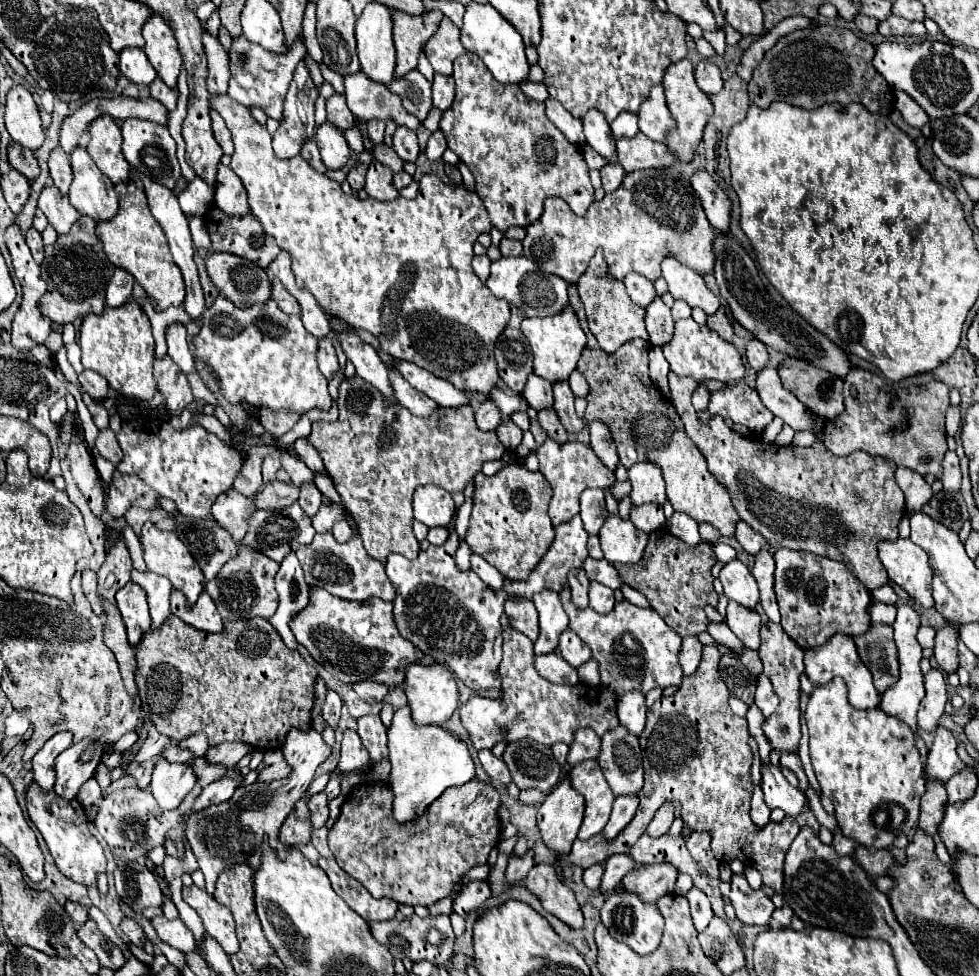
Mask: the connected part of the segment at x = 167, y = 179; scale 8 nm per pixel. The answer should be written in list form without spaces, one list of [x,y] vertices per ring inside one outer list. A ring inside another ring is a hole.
[[[126,119],[122,123],[122,137],[124,137],[124,145],[122,145],[124,157],[134,169],[138,169],[144,177],[150,177],[152,181],[168,189],[176,187],[180,177],[180,165],[176,159],[176,143],[166,127],[142,119]]]

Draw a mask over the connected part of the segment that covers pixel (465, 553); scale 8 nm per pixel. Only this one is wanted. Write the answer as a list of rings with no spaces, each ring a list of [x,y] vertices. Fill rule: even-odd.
[[[464,541],[460,543],[460,547],[458,547],[458,551],[456,551],[456,555],[454,555],[454,561],[456,561],[456,567],[460,569],[460,571],[470,571],[470,547],[466,547],[464,545]]]

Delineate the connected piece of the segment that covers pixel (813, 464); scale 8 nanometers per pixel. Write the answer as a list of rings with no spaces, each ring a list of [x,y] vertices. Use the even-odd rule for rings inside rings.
[[[670,373],[668,379],[670,401],[676,407],[686,433],[706,457],[708,469],[716,481],[728,489],[734,509],[748,527],[760,533],[774,551],[782,547],[792,551],[810,551],[844,563],[868,591],[888,583],[888,573],[878,559],[876,543],[882,539],[898,539],[896,527],[904,517],[904,495],[894,481],[894,461],[870,457],[864,451],[854,451],[848,457],[836,457],[824,449],[820,439],[810,447],[782,447],[766,443],[760,437],[742,437],[718,415],[710,421],[700,421],[690,401],[694,389],[700,385],[696,379],[680,377],[676,373]],[[802,511],[806,511],[806,517],[808,511],[828,511],[828,515],[836,513],[840,527],[834,529],[828,525],[824,531],[820,529],[820,533],[816,533],[816,527],[812,527],[816,515],[804,519],[800,515]]]

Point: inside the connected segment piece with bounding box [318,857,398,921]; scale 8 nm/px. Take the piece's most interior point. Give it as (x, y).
(370, 909)

